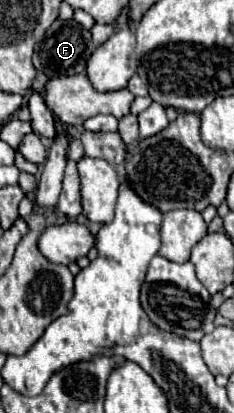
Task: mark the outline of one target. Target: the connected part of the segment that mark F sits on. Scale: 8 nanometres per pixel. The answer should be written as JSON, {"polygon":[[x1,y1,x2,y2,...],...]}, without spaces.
{"polygon":[[57,19,49,31,45,33,43,41,39,41,35,45,35,53,33,53,33,65,37,71,43,71,47,77,61,77,61,75,77,75,77,73,85,73,85,65,87,59,91,57,95,45,91,41,91,33,81,27,75,19,63,21]]}

